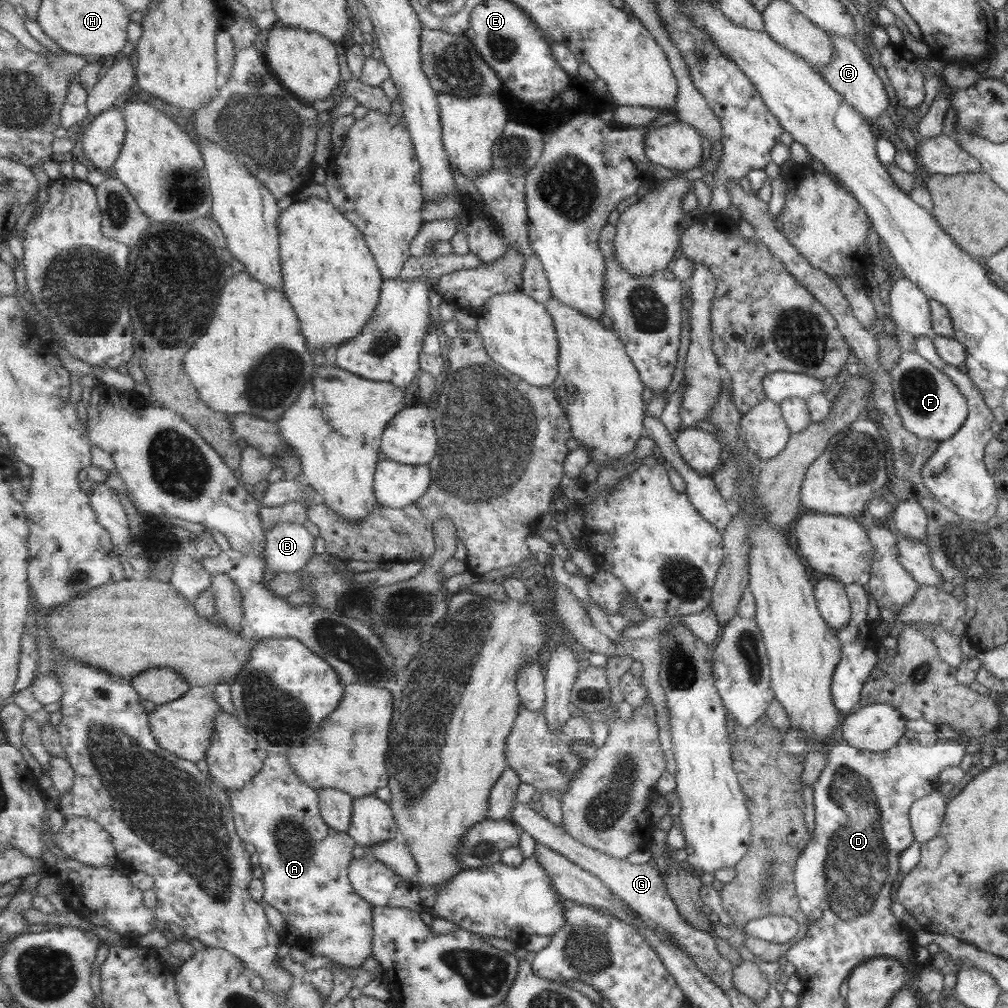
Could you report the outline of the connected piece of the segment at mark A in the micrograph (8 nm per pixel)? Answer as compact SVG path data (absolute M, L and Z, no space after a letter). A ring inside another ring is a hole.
M272 753L266 761L266 766L262 772L251 780L242 790L228 790L231 803L235 810L235 820L237 821L237 829L240 836L248 842L254 844L260 856L260 866L263 869L263 881L265 882L265 895L261 902L265 906L275 906L281 910L286 917L288 925L295 930L295 936L298 937L297 945L309 951L316 952L318 955L325 955L332 958L342 966L350 968L360 968L370 956L374 956L374 935L376 935L374 907L370 901L366 900L353 885L350 876L350 867L354 863L354 848L356 848L357 840L349 833L340 832L338 829L329 825L325 821L325 817L321 811L321 792L310 786L296 771L292 760L284 754Z

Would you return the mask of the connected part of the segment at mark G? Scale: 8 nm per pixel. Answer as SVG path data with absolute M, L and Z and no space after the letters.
M518 801L509 818L523 830L528 831L540 843L564 854L570 861L576 862L576 864L579 864L588 872L599 876L616 894L620 895L634 910L637 910L641 916L653 920L661 928L665 928L669 934L673 934L677 944L685 952L689 952L690 958L695 962L695 965L725 993L733 987L733 964L718 952L717 942L712 933L694 928L683 917L674 897L670 894L666 878L662 876L654 863L635 864L629 859L620 860L620 858L614 858L614 856L610 856L606 852L600 852L597 848L588 846L574 838L564 827L558 826L548 817L544 817L540 812L536 812L533 804Z

